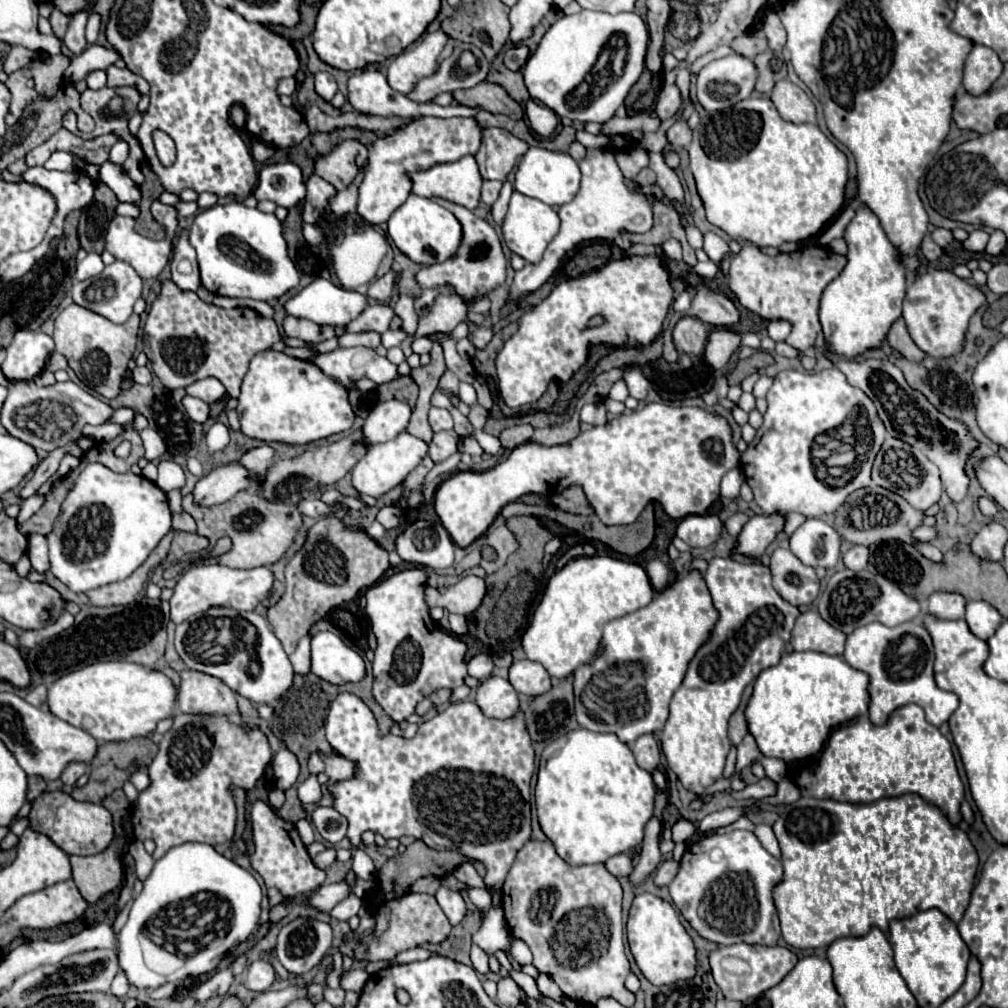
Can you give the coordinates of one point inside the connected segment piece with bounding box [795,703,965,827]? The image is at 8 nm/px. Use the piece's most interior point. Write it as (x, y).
(861, 763)

